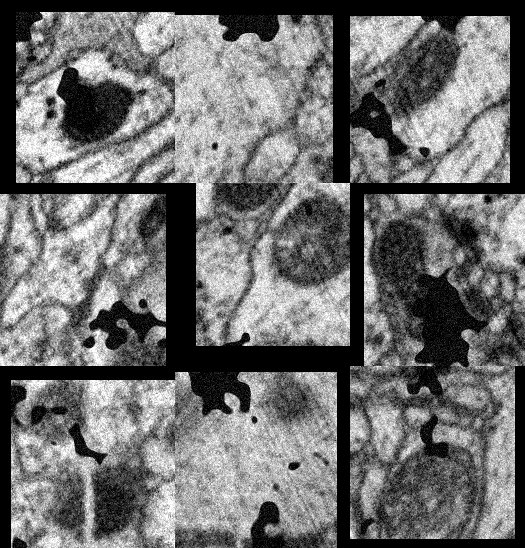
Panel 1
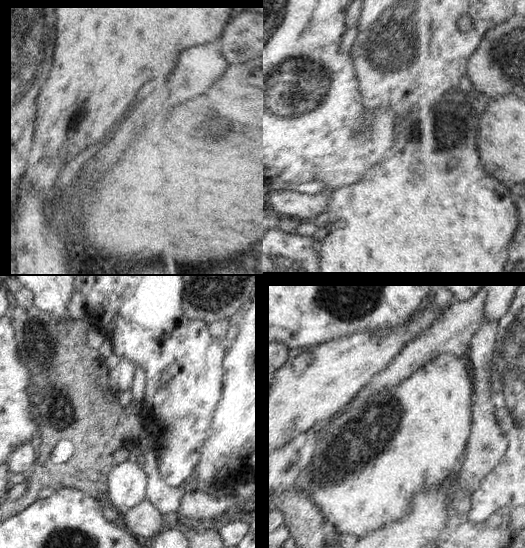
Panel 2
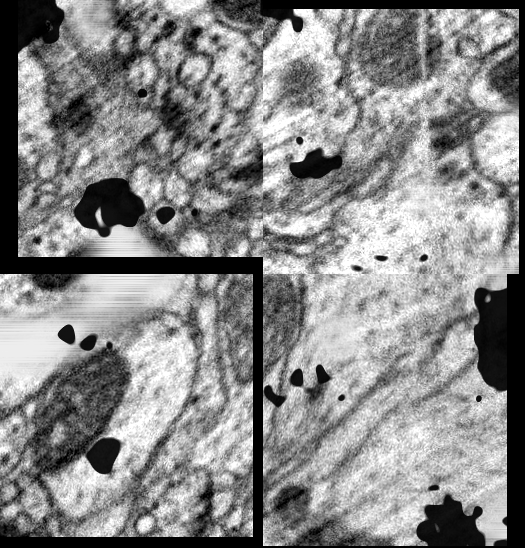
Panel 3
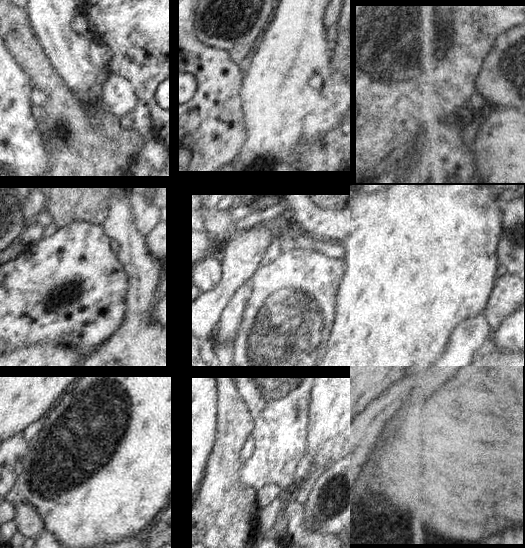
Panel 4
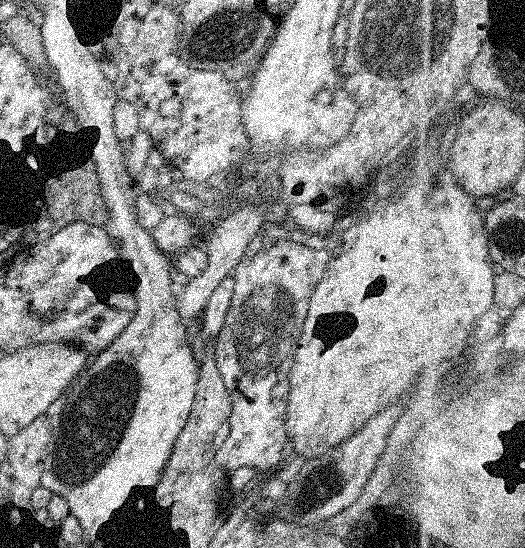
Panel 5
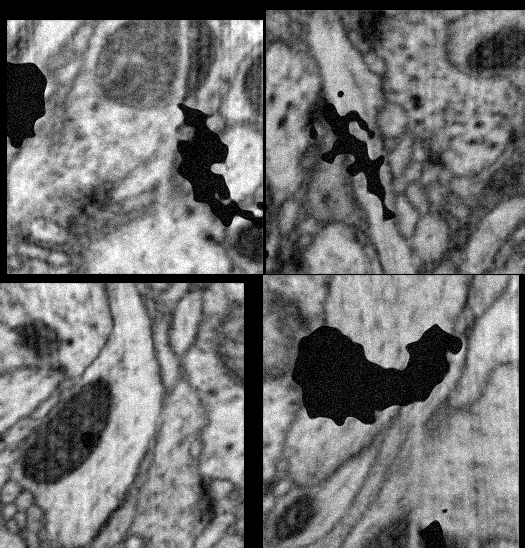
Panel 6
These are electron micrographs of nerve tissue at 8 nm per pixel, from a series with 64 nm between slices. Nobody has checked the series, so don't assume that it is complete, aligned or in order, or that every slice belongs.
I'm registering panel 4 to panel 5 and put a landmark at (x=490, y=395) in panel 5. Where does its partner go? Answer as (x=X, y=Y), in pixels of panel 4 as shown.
(x=477, y=392)

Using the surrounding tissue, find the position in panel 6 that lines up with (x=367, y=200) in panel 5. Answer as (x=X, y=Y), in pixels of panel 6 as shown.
(x=100, y=210)

